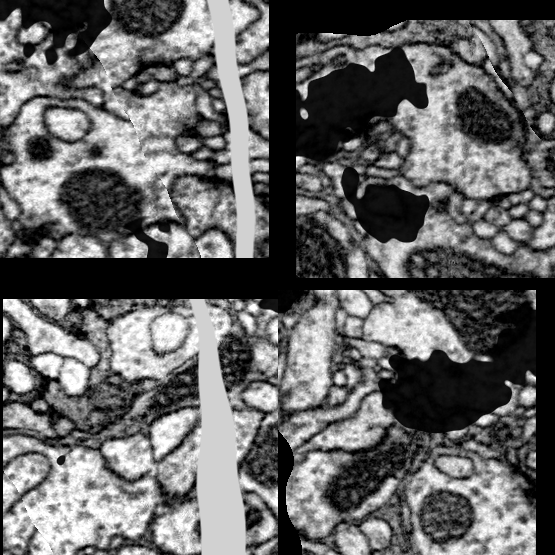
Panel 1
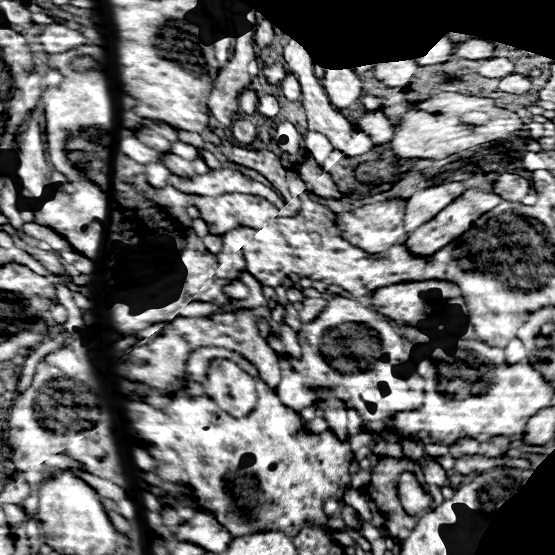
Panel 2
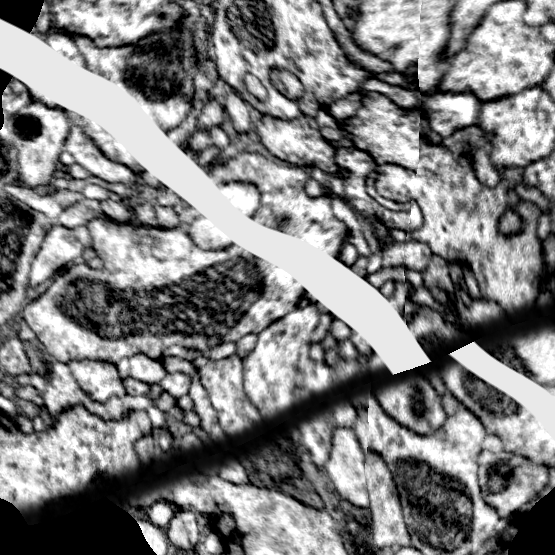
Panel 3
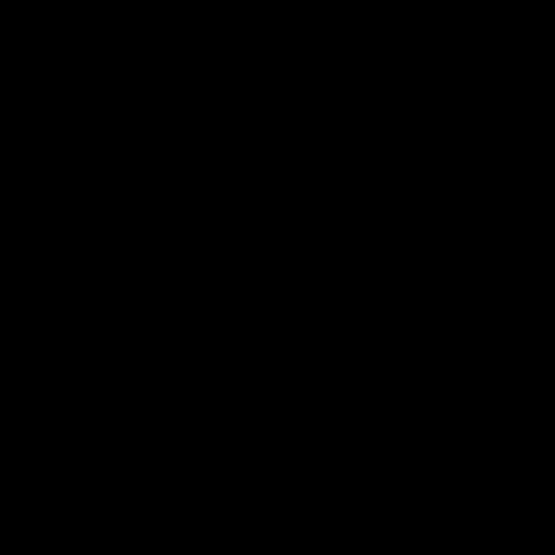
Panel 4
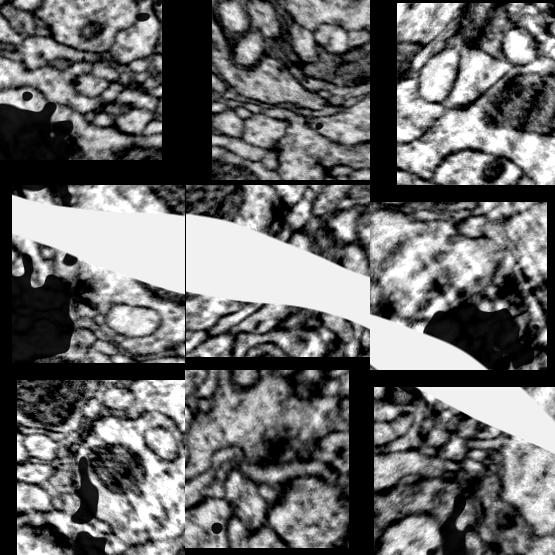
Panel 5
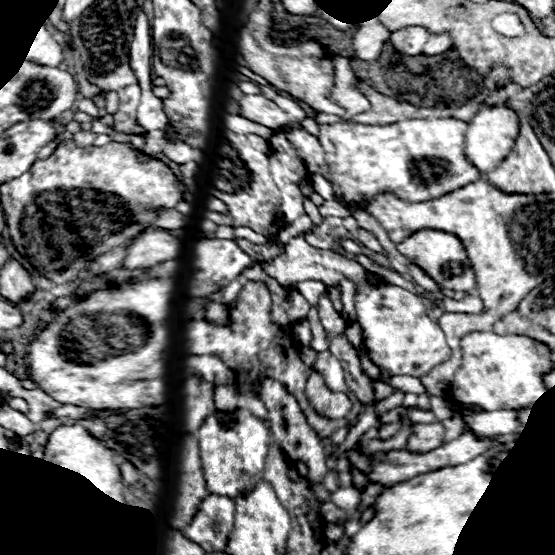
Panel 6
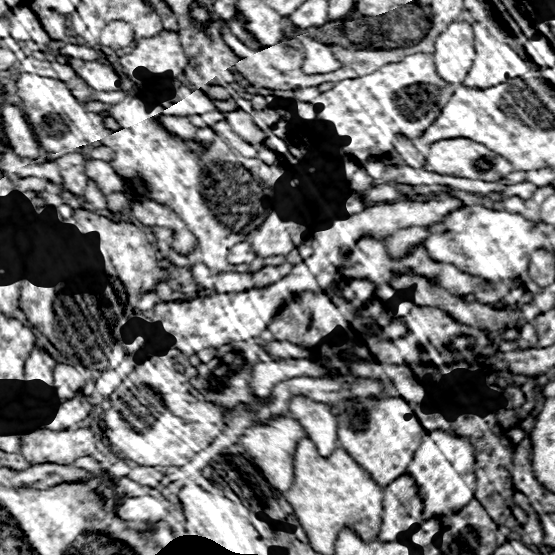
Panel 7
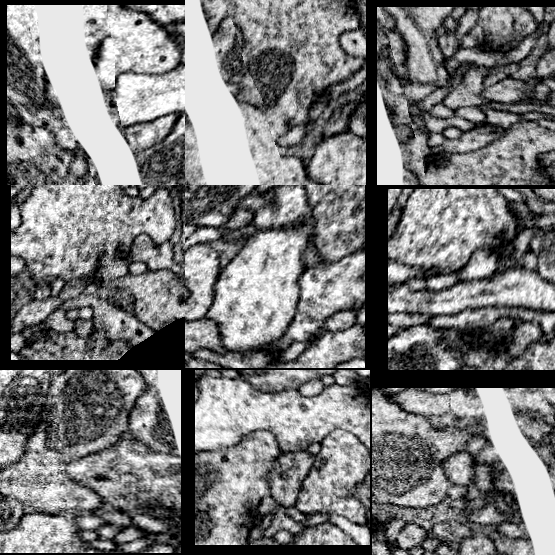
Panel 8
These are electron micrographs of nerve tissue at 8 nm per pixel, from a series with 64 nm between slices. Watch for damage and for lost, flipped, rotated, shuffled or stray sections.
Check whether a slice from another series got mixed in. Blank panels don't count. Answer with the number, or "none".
8

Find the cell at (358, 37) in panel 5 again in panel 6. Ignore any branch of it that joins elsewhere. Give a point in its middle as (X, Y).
(439, 43)

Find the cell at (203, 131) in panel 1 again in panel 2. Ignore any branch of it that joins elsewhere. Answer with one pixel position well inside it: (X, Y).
(352, 498)

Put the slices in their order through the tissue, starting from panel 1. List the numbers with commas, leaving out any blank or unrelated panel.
1, 2, 3, 5, 6, 7

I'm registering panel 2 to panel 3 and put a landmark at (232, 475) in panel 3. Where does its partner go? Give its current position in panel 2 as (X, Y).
(366, 137)

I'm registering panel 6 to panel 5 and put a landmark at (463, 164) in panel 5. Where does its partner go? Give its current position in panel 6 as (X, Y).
(435, 249)

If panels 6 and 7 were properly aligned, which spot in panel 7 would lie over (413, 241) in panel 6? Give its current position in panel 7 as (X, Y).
(436, 159)

